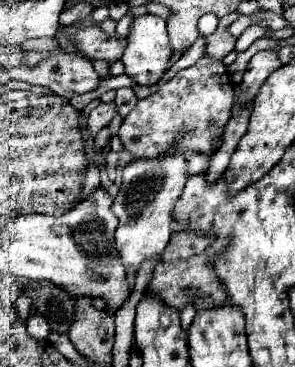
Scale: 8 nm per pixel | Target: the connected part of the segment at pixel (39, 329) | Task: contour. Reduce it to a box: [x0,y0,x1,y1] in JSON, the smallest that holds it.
[26,316,50,340]

